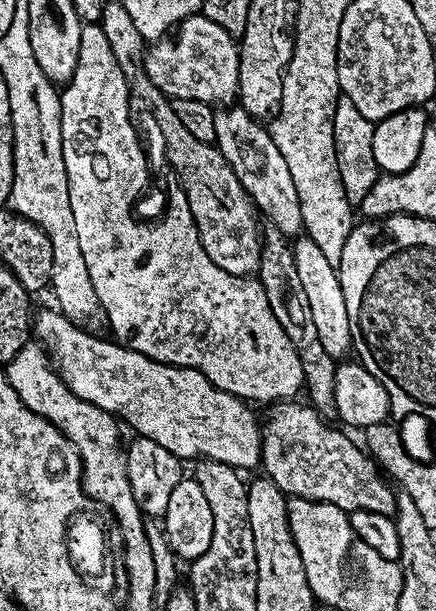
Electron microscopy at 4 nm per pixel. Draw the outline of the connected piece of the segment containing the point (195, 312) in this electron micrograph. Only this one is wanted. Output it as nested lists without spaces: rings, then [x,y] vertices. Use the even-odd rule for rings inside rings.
[[[83,23],[80,30],[80,58],[76,62],[76,70],[72,74],[69,84],[65,85],[64,91],[61,93],[62,97],[62,121],[60,122],[60,134],[62,135],[62,153],[64,154],[64,170],[68,170],[68,198],[72,202],[72,218],[76,218],[76,234],[80,238],[80,251],[84,253],[84,263],[88,266],[88,278],[92,278],[92,286],[96,290],[96,298],[100,298],[100,306],[104,306],[104,314],[106,315],[106,323],[109,331],[112,333],[113,339],[117,343],[122,344],[125,348],[136,350],[140,354],[144,354],[148,358],[158,360],[162,364],[174,364],[177,368],[195,368],[200,374],[204,374],[204,378],[208,378],[208,382],[212,382],[220,390],[224,390],[228,394],[238,396],[240,399],[247,402],[255,402],[254,400],[270,400],[269,402],[286,402],[294,396],[303,391],[304,385],[302,382],[302,363],[300,358],[296,358],[296,350],[292,346],[292,342],[288,342],[288,334],[284,334],[284,326],[280,326],[280,322],[276,322],[276,314],[272,314],[272,306],[268,306],[268,298],[266,291],[263,290],[262,285],[258,283],[257,279],[247,278],[244,276],[233,276],[224,270],[220,270],[220,266],[216,266],[216,262],[212,262],[212,258],[208,258],[208,254],[204,250],[204,246],[198,237],[198,231],[194,225],[194,218],[192,211],[188,206],[188,198],[185,197],[185,190],[182,189],[178,182],[172,183],[170,188],[170,201],[166,204],[166,213],[163,214],[162,220],[158,220],[155,224],[137,224],[134,221],[134,212],[130,207],[134,204],[134,199],[142,192],[142,186],[146,182],[146,160],[142,157],[142,144],[138,141],[138,136],[134,133],[134,124],[130,121],[130,106],[132,107],[132,99],[130,97],[129,86],[126,85],[124,74],[121,73],[120,66],[117,65],[116,57],[112,52],[112,48],[108,42],[102,37],[102,28],[99,23],[88,24]]]

